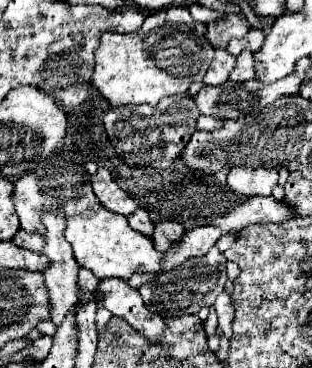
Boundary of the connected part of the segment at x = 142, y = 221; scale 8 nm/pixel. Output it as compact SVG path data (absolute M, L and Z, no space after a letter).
M139 207L137 211L133 211L133 213L131 213L127 219L129 219L129 225L131 225L133 229L137 229L139 233L153 235L155 225L151 223L151 219L149 219L149 215L147 215L147 211L145 211L143 207Z

